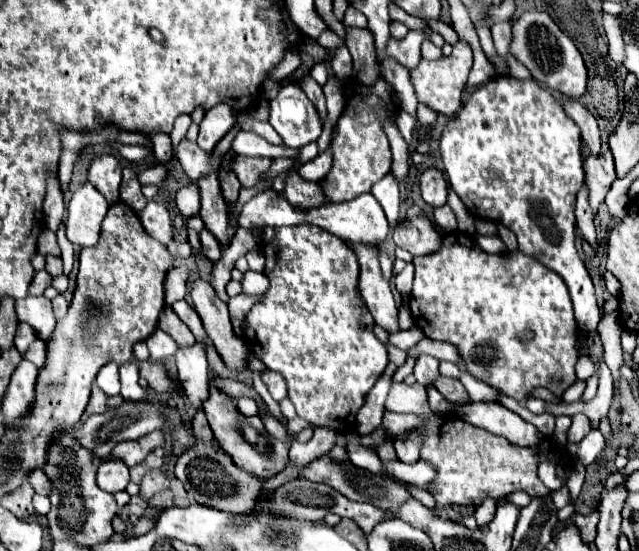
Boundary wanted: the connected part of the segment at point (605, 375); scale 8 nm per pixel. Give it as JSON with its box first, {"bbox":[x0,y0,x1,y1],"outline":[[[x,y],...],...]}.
{"bbox":[547,361,613,429],"outline":[[[601,361],[599,367],[599,391],[595,395],[595,399],[591,399],[589,403],[583,401],[575,401],[575,403],[547,403],[547,409],[551,409],[551,413],[555,415],[569,415],[569,413],[585,413],[591,421],[593,421],[593,429],[597,429],[599,419],[603,415],[607,415],[609,407],[611,407],[611,399],[613,399],[613,383],[611,383],[611,371],[605,365],[605,361]]]}

